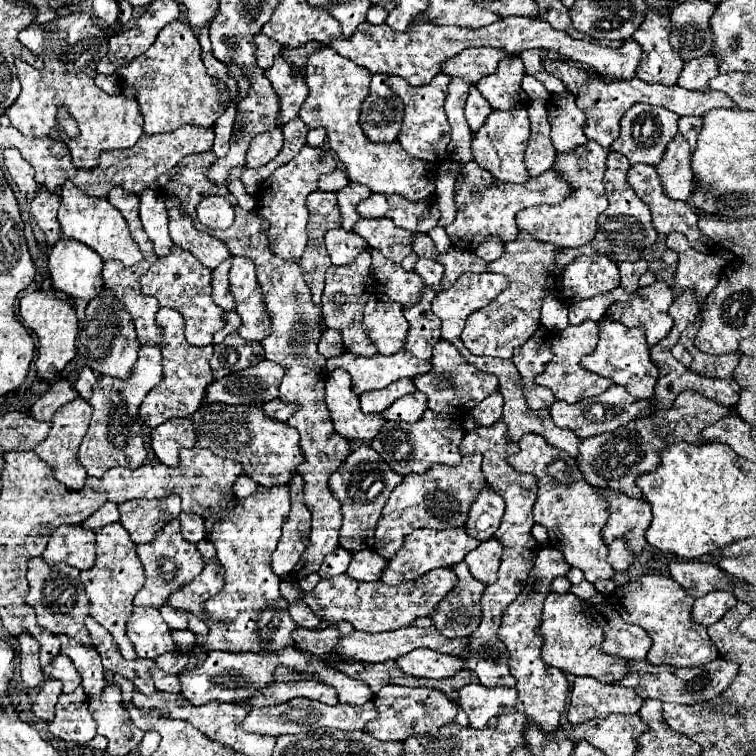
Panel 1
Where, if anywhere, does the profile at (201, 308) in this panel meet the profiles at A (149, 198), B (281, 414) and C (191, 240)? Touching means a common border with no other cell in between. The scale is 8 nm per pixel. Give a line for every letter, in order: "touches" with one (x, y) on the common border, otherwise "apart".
A: touches (167, 253)
B: apart
C: touches (193, 255)

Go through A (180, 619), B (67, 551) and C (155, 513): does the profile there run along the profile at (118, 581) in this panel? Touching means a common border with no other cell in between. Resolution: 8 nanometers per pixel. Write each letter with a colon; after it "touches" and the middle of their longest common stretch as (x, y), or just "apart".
A: apart
B: touches (95, 553)
C: touches (127, 532)

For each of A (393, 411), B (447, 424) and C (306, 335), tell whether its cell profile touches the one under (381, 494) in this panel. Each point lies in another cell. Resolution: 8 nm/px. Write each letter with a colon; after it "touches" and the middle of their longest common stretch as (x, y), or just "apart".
A: apart
B: touches (385, 461)
C: touches (336, 497)

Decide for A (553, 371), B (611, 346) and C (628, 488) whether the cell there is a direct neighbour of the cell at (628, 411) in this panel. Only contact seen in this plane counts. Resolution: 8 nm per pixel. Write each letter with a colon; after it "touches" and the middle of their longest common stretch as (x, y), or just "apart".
A: touches (585, 397)
B: touches (630, 393)
C: touches (617, 427)

